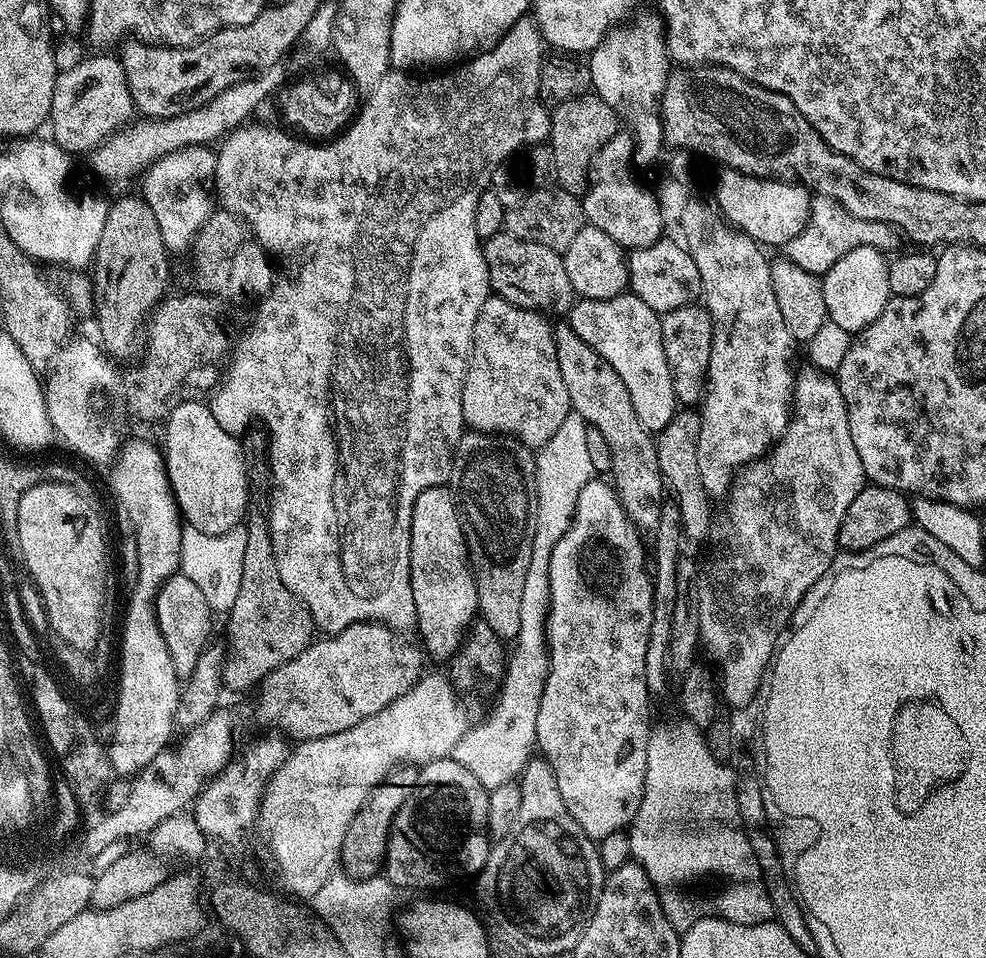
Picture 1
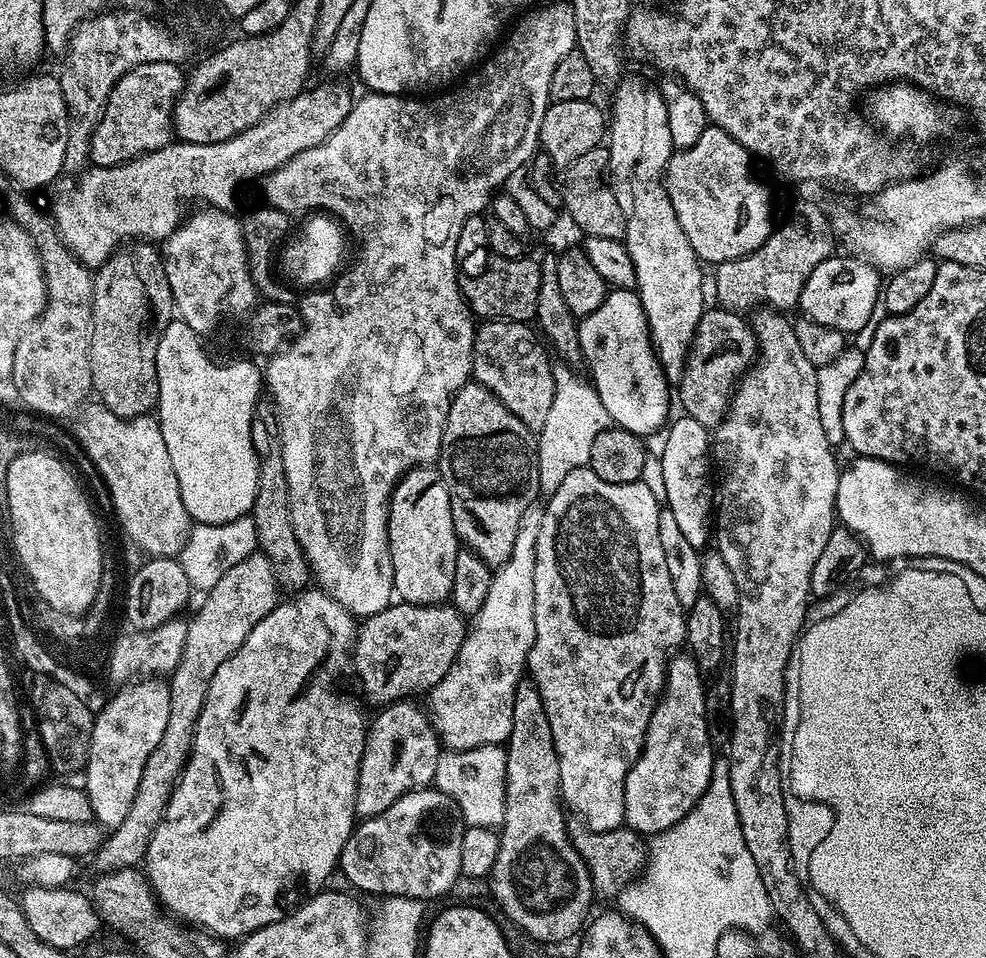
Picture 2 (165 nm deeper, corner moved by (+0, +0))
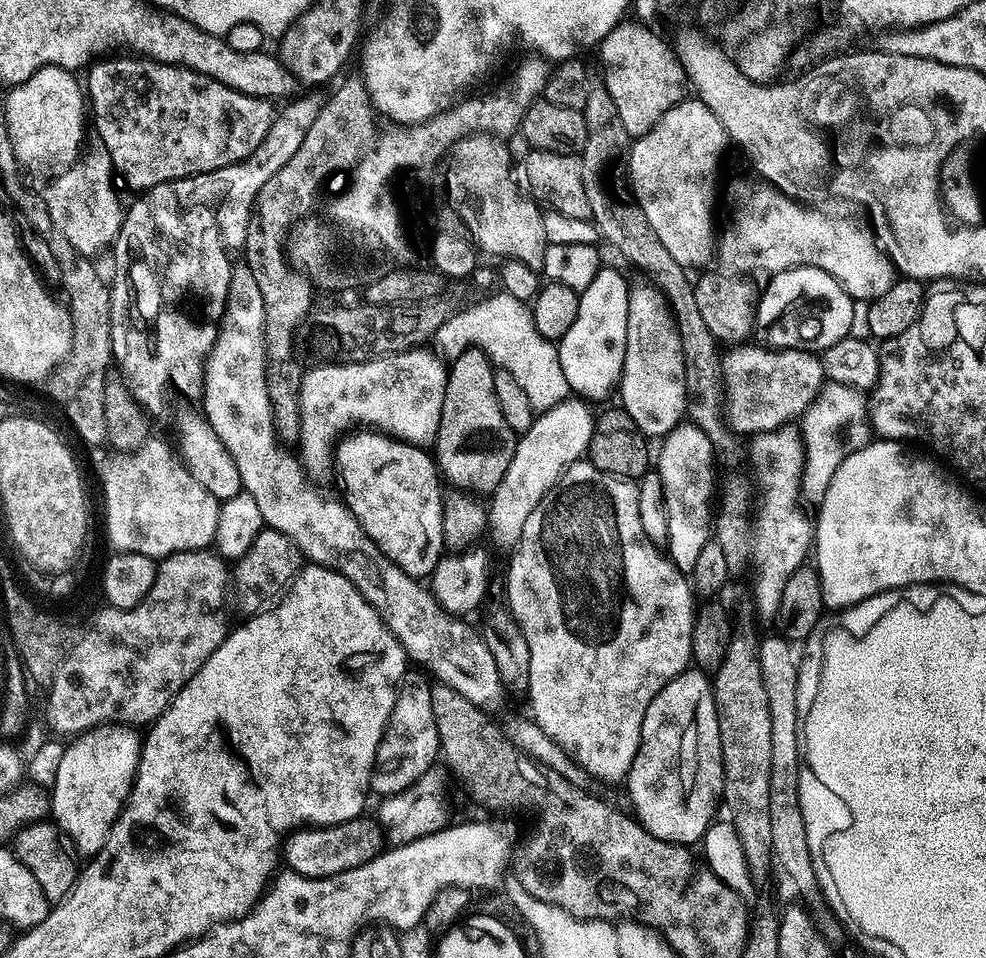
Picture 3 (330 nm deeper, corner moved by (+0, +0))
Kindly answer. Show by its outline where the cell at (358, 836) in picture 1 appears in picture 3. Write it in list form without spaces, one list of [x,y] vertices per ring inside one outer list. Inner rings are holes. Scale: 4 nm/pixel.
[[[409,670],[400,680],[394,710],[382,734],[382,742],[378,746],[378,754],[372,767],[371,791],[375,795],[377,792],[380,798],[394,796],[406,790],[430,770],[441,755],[438,726],[434,722],[432,686],[433,681],[420,670]]]

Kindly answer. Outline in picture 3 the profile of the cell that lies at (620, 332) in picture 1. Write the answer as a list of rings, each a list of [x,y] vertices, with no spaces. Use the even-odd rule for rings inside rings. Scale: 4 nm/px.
[[[601,266],[594,282],[581,290],[578,318],[556,344],[569,389],[585,401],[604,400],[617,391],[626,358],[626,318],[630,283],[616,268]]]

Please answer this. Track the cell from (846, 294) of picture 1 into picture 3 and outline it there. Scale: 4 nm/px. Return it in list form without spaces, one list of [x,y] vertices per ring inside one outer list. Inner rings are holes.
[[[798,266],[775,273],[770,280],[772,281],[766,288],[763,287],[759,295],[755,322],[755,331],[758,334],[760,332],[761,338],[759,339],[767,347],[797,348],[803,352],[819,354],[824,349],[834,346],[834,342],[845,340],[853,331],[852,323],[856,320],[857,305],[850,293],[833,276],[826,274],[826,270],[818,270],[814,266]]]

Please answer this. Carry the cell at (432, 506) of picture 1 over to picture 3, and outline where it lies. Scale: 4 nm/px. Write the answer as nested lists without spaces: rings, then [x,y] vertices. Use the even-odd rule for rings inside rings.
[[[360,430],[355,434],[347,435],[344,439],[339,441],[338,447],[334,452],[334,460],[338,465],[338,472],[340,468],[340,480],[344,483],[344,495],[342,500],[347,504],[348,508],[354,514],[354,518],[358,518],[358,522],[362,526],[362,530],[366,530],[366,534],[374,542],[374,546],[378,546],[378,550],[382,550],[382,554],[386,554],[386,558],[390,558],[390,562],[394,562],[406,574],[415,576],[417,578],[431,577],[432,572],[438,566],[440,557],[445,555],[446,549],[444,547],[444,539],[442,538],[442,502],[444,497],[442,495],[442,477],[436,467],[435,459],[431,455],[428,456],[423,447],[408,444],[404,440],[393,440],[391,436],[384,435],[383,432],[375,430]]]

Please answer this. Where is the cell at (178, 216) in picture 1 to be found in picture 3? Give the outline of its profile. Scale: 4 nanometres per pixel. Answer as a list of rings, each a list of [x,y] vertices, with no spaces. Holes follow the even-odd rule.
[[[247,266],[233,267],[228,286],[228,301],[224,304],[224,315],[215,329],[215,340],[204,362],[202,399],[204,398],[203,415],[211,425],[218,438],[226,446],[228,453],[234,458],[240,474],[240,487],[254,498],[258,510],[262,514],[265,525],[274,531],[280,531],[298,548],[303,559],[313,564],[321,564],[323,568],[342,574],[374,606],[382,622],[398,638],[413,665],[419,666],[425,673],[431,674],[439,683],[450,686],[462,694],[470,702],[481,706],[489,706],[502,693],[498,666],[494,666],[494,654],[486,646],[483,635],[477,633],[467,619],[452,615],[443,608],[427,587],[424,588],[419,579],[406,574],[362,530],[358,518],[349,510],[347,504],[339,499],[330,500],[322,496],[310,483],[303,465],[295,455],[279,452],[276,431],[270,410],[270,394],[266,394],[266,346],[264,345],[264,303],[262,290],[258,290],[258,282],[254,282],[254,274],[250,274]]]

